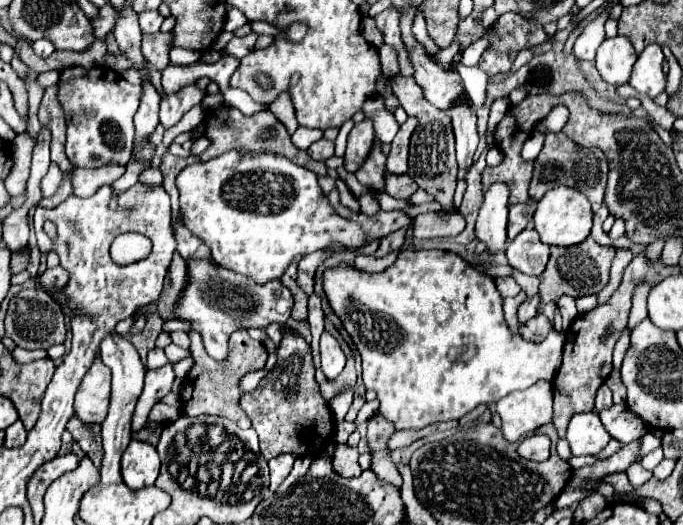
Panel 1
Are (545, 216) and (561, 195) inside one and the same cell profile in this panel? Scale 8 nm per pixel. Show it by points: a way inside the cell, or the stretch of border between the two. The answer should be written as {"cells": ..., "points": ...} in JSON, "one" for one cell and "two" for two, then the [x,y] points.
{"cells":"one","points":[[548,203]]}

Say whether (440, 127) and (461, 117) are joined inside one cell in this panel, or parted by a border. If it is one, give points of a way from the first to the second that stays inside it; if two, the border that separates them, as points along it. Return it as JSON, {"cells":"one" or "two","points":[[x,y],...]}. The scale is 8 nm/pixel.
{"cells":"two","points":[[450,114],[451,124],[454,130],[455,152],[457,155],[457,164],[459,168]]}

